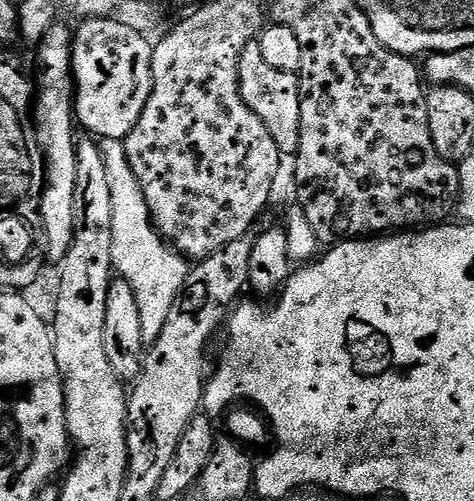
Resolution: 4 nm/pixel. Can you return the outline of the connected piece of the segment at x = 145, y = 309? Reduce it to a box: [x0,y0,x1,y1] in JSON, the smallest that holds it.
[99,139,189,345]

